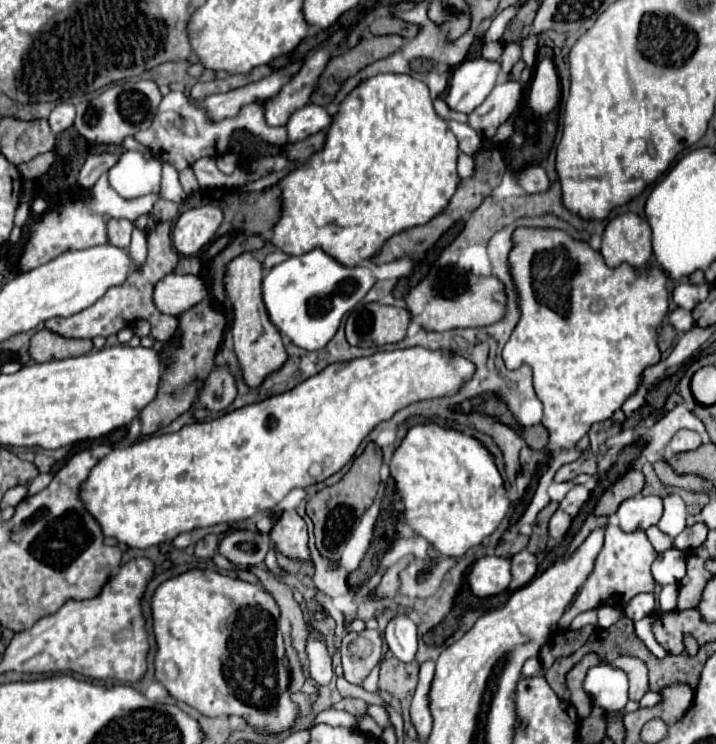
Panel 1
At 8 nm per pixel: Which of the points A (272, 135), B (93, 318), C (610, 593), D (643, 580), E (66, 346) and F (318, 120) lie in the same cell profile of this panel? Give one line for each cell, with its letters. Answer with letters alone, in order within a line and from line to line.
A
B
C D
E
F

